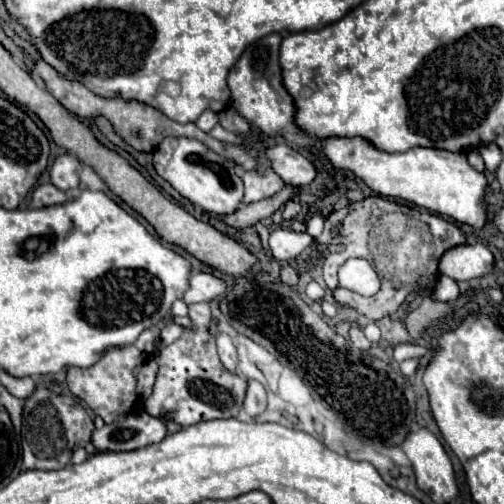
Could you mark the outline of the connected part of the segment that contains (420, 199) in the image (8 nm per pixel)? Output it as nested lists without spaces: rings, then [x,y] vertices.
[[[327,138],[323,154],[335,168],[355,172],[359,178],[365,180],[365,184],[371,190],[375,190],[381,196],[413,202],[431,210],[433,214],[449,216],[473,228],[485,228],[487,224],[487,178],[483,172],[477,172],[469,166],[465,154],[433,148],[411,148],[403,154],[389,154],[373,148],[363,138]]]

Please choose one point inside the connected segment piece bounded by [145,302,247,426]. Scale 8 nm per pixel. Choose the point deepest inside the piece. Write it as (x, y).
(192, 385)

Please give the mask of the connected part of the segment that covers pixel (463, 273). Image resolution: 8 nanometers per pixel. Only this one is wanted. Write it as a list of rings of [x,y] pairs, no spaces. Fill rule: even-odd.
[[[461,244],[447,250],[441,258],[439,272],[461,282],[491,274],[495,264],[493,252],[483,244]]]

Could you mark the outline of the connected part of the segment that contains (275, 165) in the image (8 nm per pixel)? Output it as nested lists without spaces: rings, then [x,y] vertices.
[[[273,144],[265,148],[265,158],[269,160],[271,168],[283,178],[289,186],[307,186],[317,176],[317,166],[301,156],[297,150],[285,144]]]

